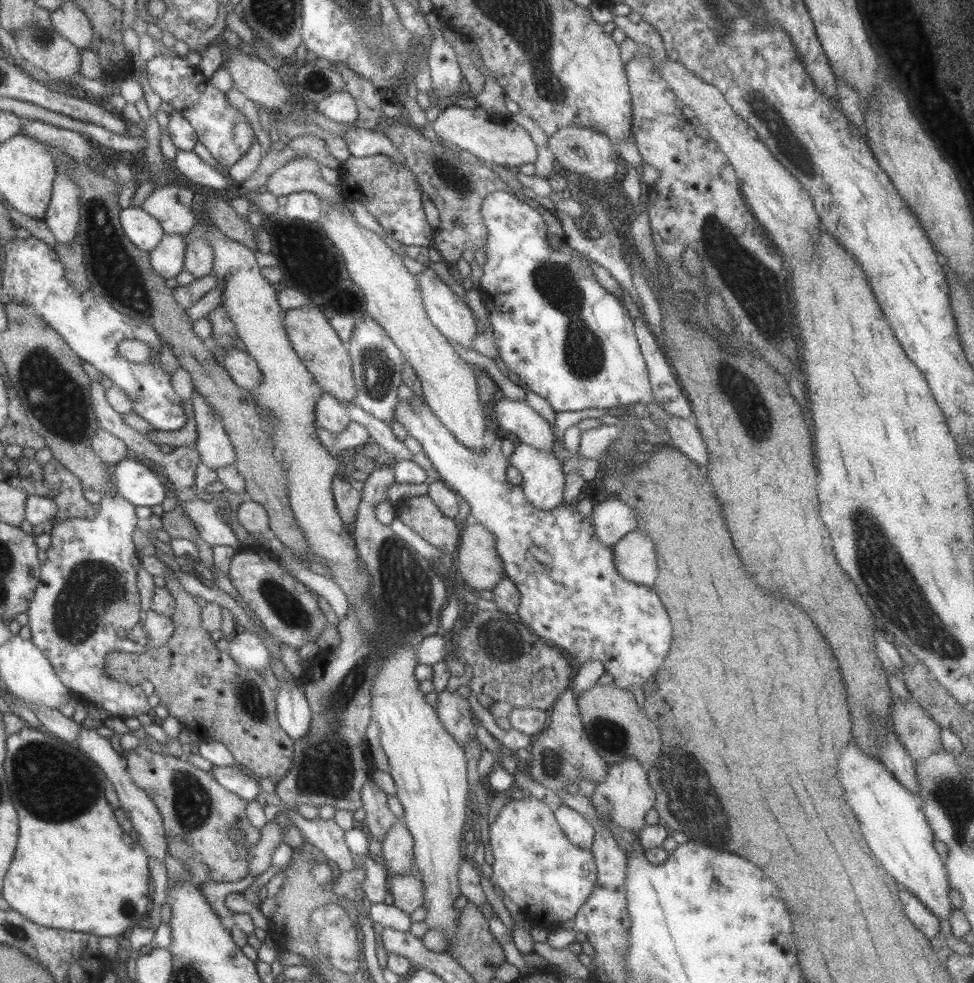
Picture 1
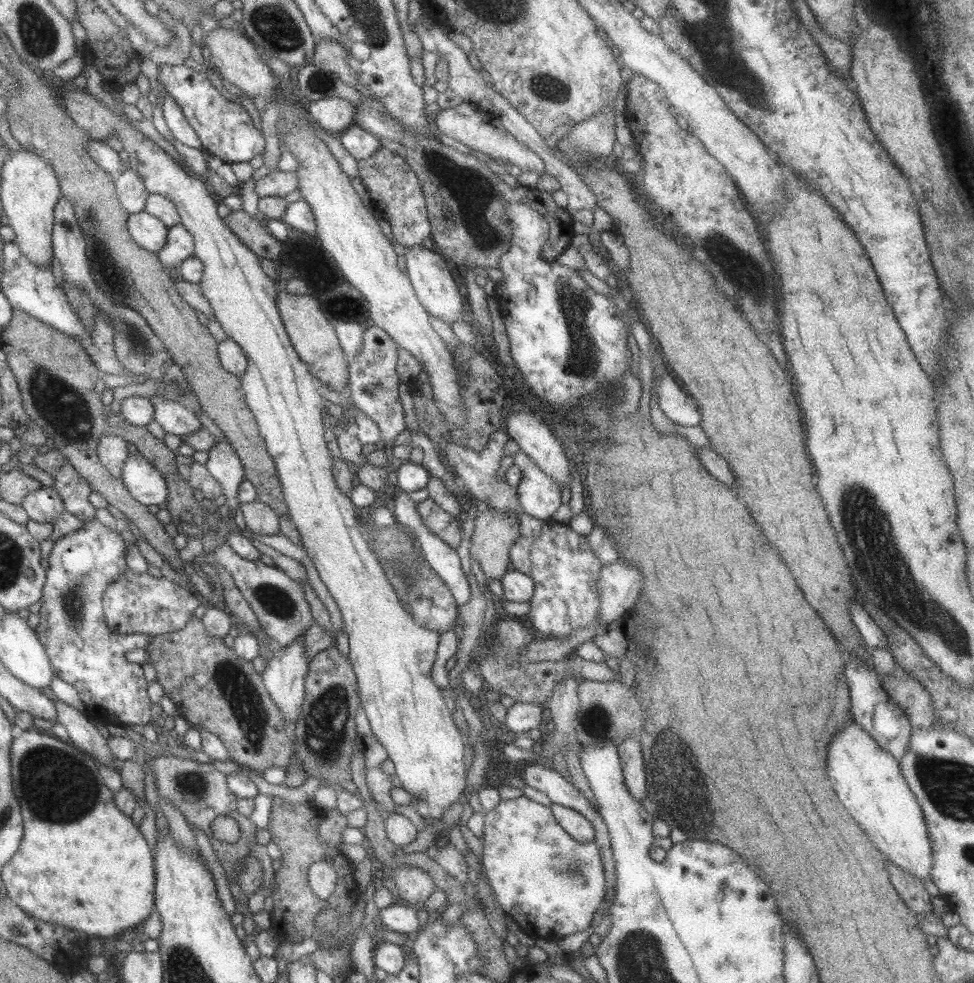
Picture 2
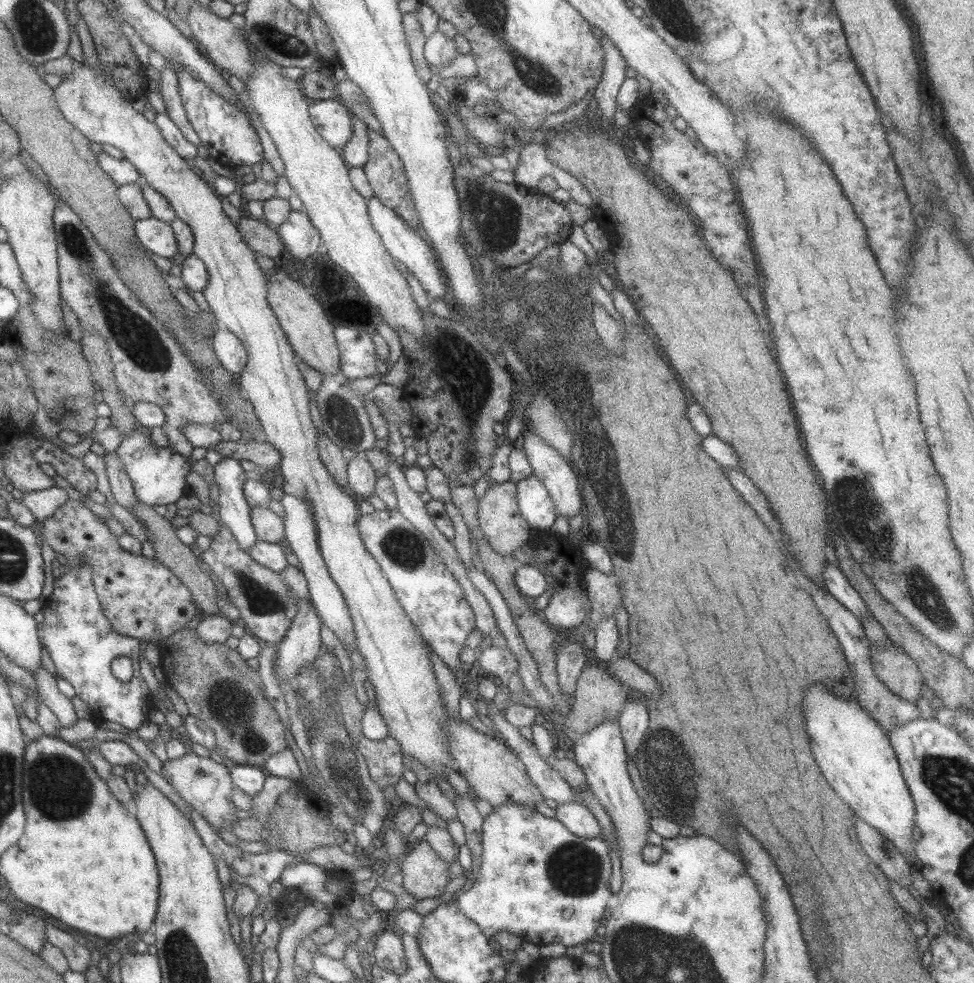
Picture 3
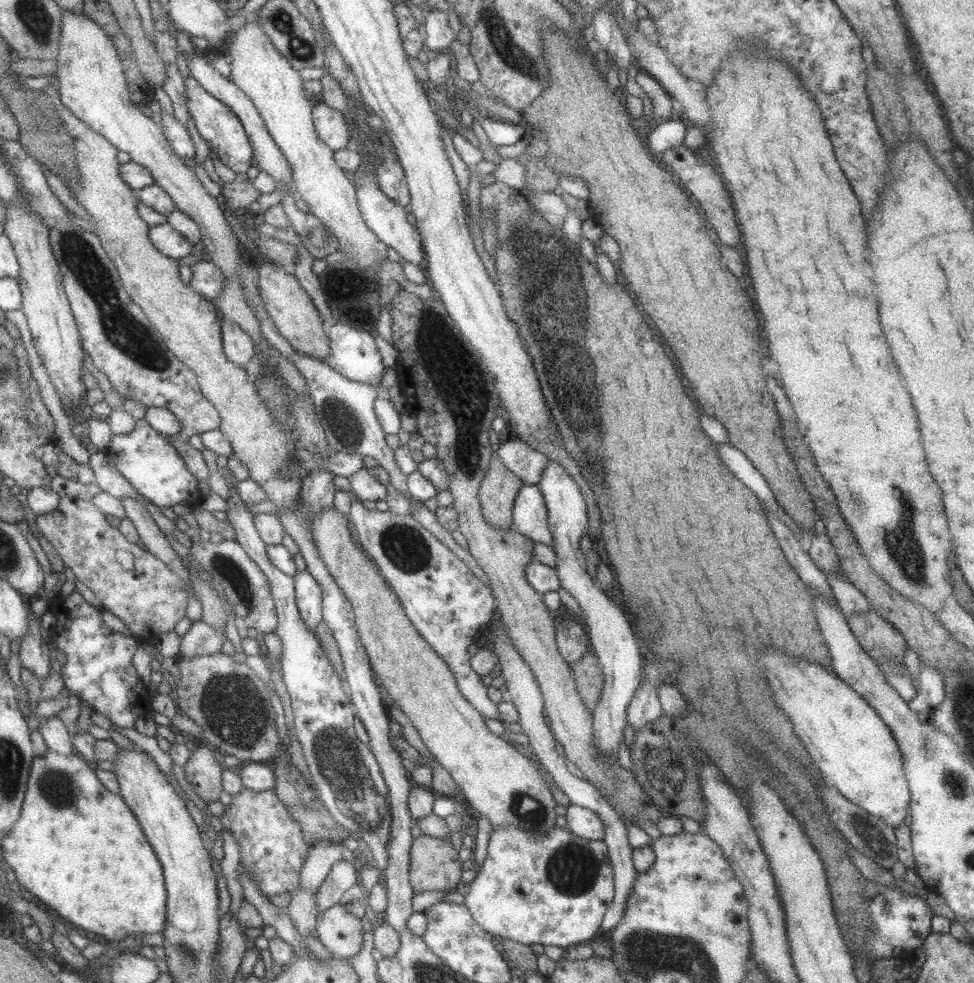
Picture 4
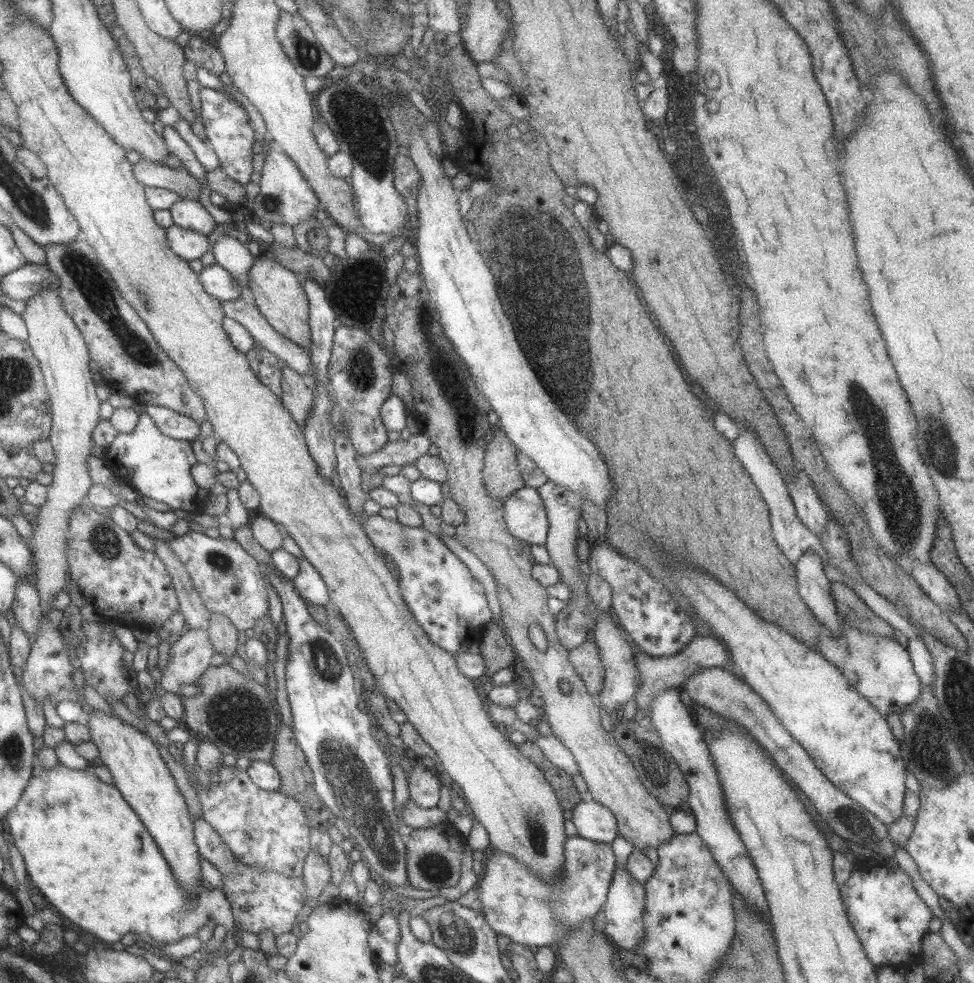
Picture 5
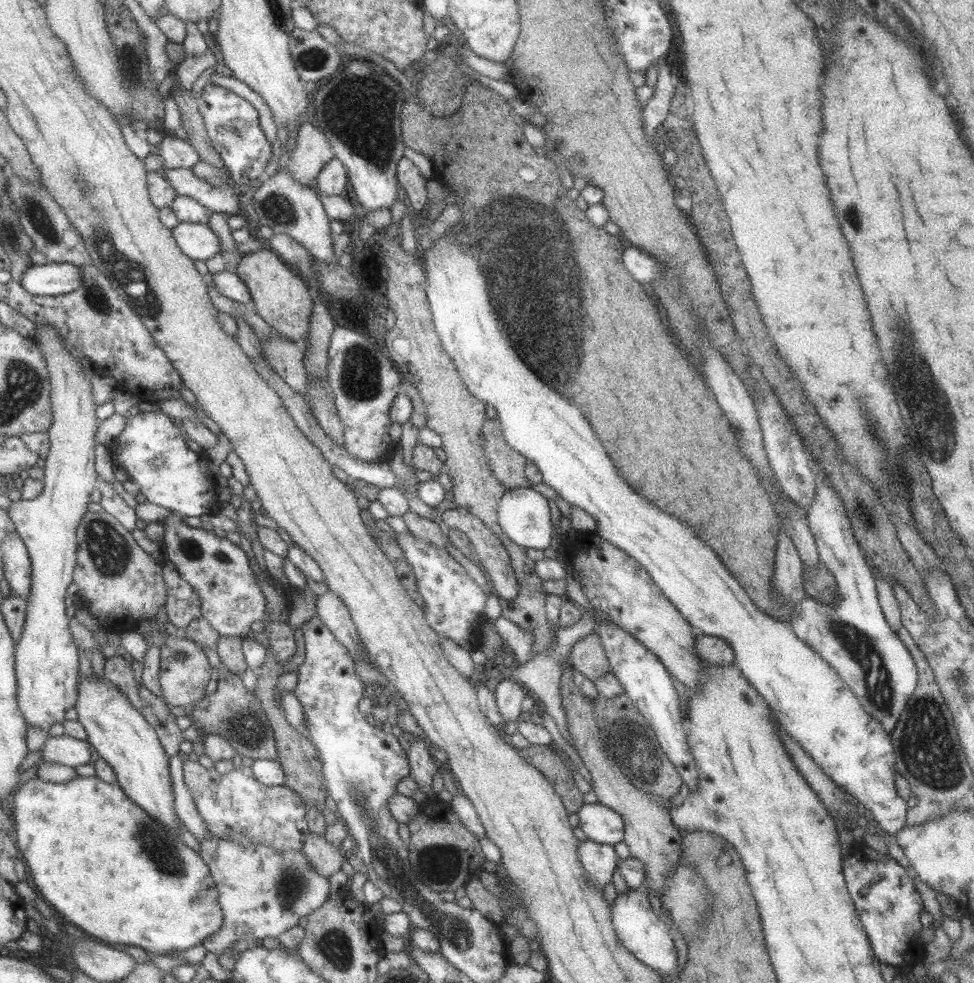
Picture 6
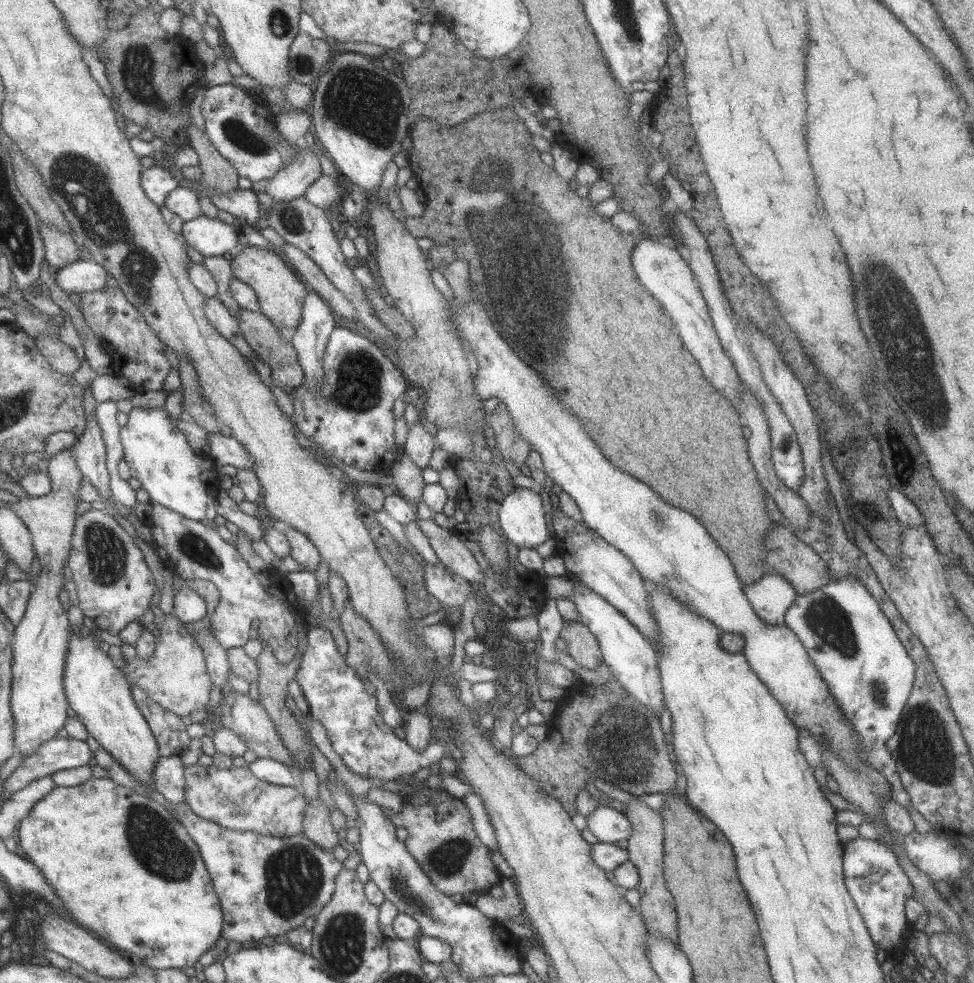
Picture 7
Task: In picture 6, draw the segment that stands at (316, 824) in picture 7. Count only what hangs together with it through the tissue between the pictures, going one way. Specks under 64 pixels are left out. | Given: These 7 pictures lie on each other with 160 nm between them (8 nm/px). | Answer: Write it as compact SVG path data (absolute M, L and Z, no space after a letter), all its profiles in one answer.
M310 832L302 845L302 853L305 855L311 868L319 875L328 878L331 874L340 870L345 858L339 854L334 846L331 846L322 834Z

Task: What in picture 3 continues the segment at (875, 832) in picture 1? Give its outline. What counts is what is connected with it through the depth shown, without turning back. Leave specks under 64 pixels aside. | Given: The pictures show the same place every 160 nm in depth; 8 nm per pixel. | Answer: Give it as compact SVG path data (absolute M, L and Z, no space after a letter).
M813 686L805 694L805 732L811 742L811 752L815 756L815 762L819 764L827 784L839 794L839 798L853 810L853 814L865 824L872 826L883 838L892 842L892 845L902 854L912 865L917 865L918 861L914 852L917 845L911 837L911 828L916 826L914 804L907 790L907 785L903 781L900 771L900 764L896 759L894 748L890 745L888 735L873 720L872 716L866 713L856 701L856 693L845 700L839 696L827 694L828 688L823 686Z

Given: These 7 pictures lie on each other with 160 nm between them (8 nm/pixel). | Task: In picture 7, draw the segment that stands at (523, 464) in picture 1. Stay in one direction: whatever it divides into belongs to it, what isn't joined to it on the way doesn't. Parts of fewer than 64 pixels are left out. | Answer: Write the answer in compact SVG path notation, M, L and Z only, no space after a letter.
M514 487L500 503L498 524L506 543L516 548L535 549L551 538L539 493Z

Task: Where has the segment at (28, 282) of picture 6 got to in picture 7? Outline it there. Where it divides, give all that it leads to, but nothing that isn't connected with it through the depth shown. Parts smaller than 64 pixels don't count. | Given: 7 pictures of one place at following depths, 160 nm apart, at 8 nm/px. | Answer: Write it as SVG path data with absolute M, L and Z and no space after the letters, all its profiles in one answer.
M77 259L66 267L56 269L54 281L65 293L80 294L105 287L106 274L100 264L90 259Z

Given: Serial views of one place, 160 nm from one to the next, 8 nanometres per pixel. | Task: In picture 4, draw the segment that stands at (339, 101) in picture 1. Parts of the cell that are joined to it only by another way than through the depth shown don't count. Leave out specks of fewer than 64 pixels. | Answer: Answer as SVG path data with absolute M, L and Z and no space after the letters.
M323 103L312 106L311 116L319 140L332 151L348 146L348 126L341 112Z

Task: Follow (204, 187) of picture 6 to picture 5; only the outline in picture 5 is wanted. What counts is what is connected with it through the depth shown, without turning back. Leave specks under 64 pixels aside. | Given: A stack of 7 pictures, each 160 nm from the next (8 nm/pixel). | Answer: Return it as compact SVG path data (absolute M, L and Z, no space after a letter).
M140 160L131 166L133 179L144 187L164 188L183 198L198 198L200 186L187 171L173 170L159 163Z

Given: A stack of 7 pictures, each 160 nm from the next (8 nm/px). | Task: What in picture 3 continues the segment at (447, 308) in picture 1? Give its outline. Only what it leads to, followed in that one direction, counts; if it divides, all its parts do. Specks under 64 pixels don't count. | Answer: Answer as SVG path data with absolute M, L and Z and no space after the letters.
M372 197L366 203L370 223L380 236L385 250L395 261L397 260L406 266L408 272L418 280L427 297L443 300L443 296L447 294L447 282L441 274L440 264L435 259L431 244L427 240L422 240L416 231L405 224L405 221L397 216L396 212L393 212L393 209L381 204L380 200Z

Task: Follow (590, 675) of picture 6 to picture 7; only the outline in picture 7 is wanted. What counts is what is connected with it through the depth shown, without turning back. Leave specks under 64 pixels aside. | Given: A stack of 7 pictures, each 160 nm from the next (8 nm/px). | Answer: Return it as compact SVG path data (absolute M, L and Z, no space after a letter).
M569 621L559 633L568 656L580 667L595 670L603 663L595 635L579 621Z

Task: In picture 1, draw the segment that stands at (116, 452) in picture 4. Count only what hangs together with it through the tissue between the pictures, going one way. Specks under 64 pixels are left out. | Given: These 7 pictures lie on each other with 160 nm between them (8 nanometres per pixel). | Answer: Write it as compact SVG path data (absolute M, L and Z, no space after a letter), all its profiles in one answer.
M125 457L117 462L113 477L118 493L134 507L162 504L163 484L147 465Z

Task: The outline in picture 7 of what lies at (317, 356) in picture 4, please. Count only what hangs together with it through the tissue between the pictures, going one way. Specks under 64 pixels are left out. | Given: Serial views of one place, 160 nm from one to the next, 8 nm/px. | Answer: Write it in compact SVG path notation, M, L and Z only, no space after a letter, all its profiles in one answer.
M246 245L230 261L232 276L254 290L260 314L283 328L297 328L301 319L301 308L309 289L285 259L272 248Z

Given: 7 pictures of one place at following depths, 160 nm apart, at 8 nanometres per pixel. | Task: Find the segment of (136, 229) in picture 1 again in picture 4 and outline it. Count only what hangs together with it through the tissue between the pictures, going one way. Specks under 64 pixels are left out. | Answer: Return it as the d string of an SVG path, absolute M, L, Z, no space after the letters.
M167 222L148 225L148 239L163 256L168 256L173 260L183 258L191 252L192 244L173 230Z

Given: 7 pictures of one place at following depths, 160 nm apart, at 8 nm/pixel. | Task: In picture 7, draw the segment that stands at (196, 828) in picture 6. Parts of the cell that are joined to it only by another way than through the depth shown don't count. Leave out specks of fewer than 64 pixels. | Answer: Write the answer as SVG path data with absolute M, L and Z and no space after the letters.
M160 756L153 769L153 789L171 804L186 803L184 767L180 756Z

